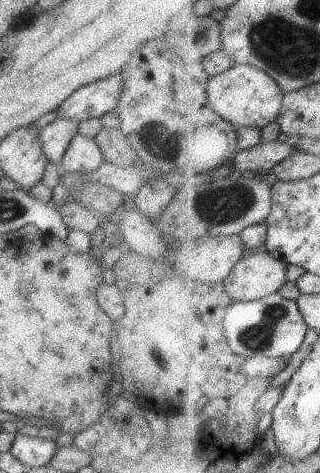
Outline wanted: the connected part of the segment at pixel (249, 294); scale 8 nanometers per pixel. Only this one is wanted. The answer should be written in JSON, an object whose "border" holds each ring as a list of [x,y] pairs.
{"border":[[[270,252],[244,258],[224,285],[236,301],[256,301],[274,295],[288,282],[287,263]]]}

